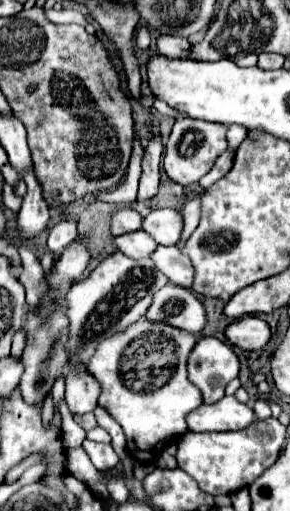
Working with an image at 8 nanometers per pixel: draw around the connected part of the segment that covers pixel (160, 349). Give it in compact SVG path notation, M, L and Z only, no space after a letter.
M137 322L125 334L115 334L99 344L93 362L89 362L89 372L101 386L101 394L97 404L109 412L109 416L121 424L127 436L127 450L139 462L155 462L159 452L171 442L177 440L183 432L187 432L185 416L201 404L201 390L195 388L187 380L187 356L193 348L195 336L181 334L181 330L173 330L161 322Z

